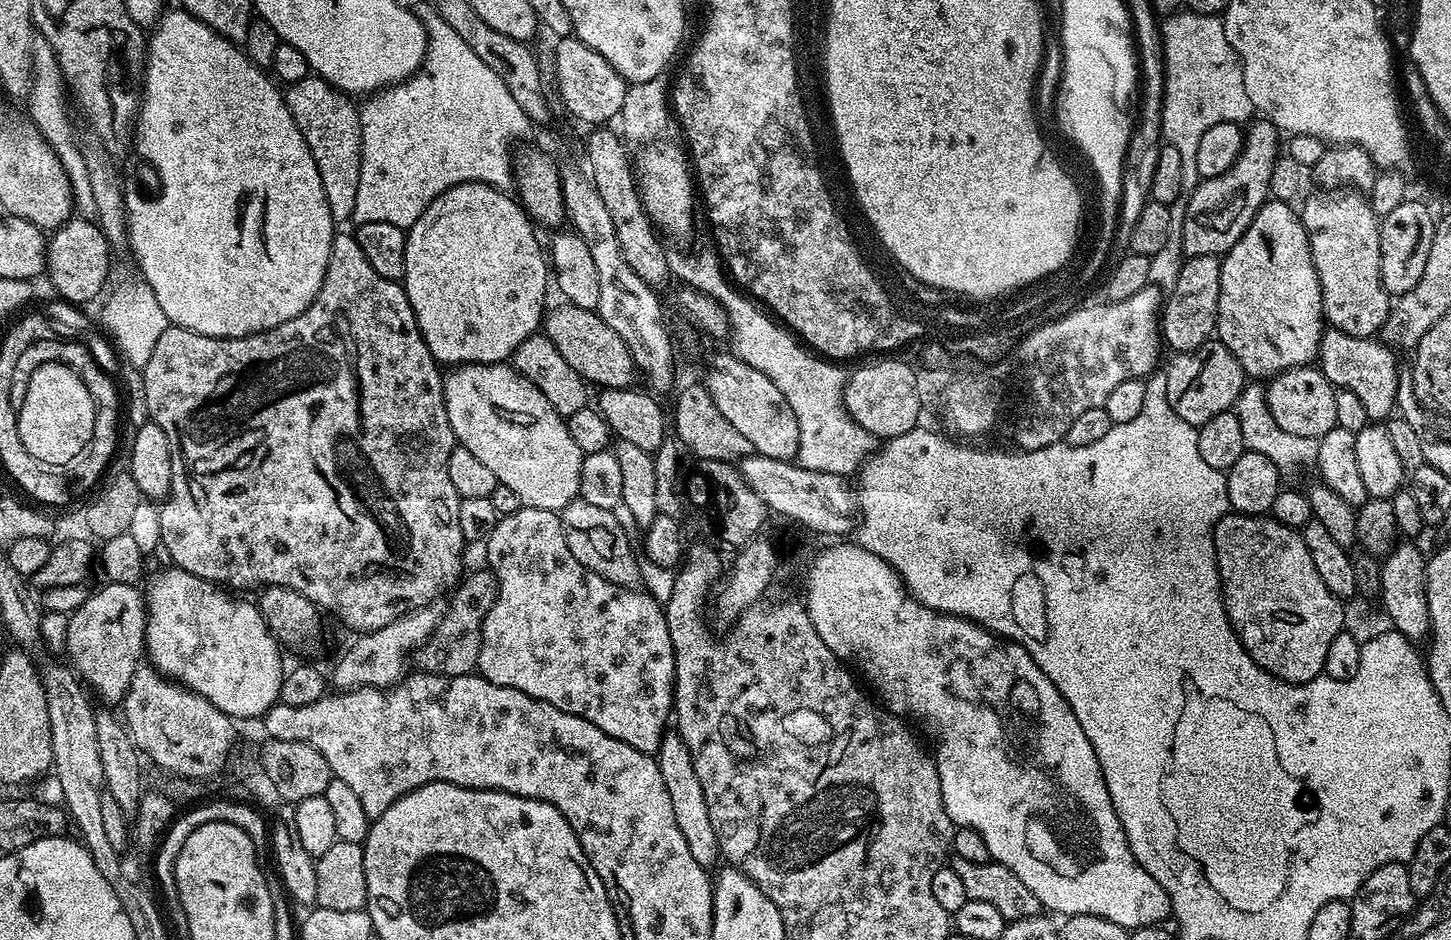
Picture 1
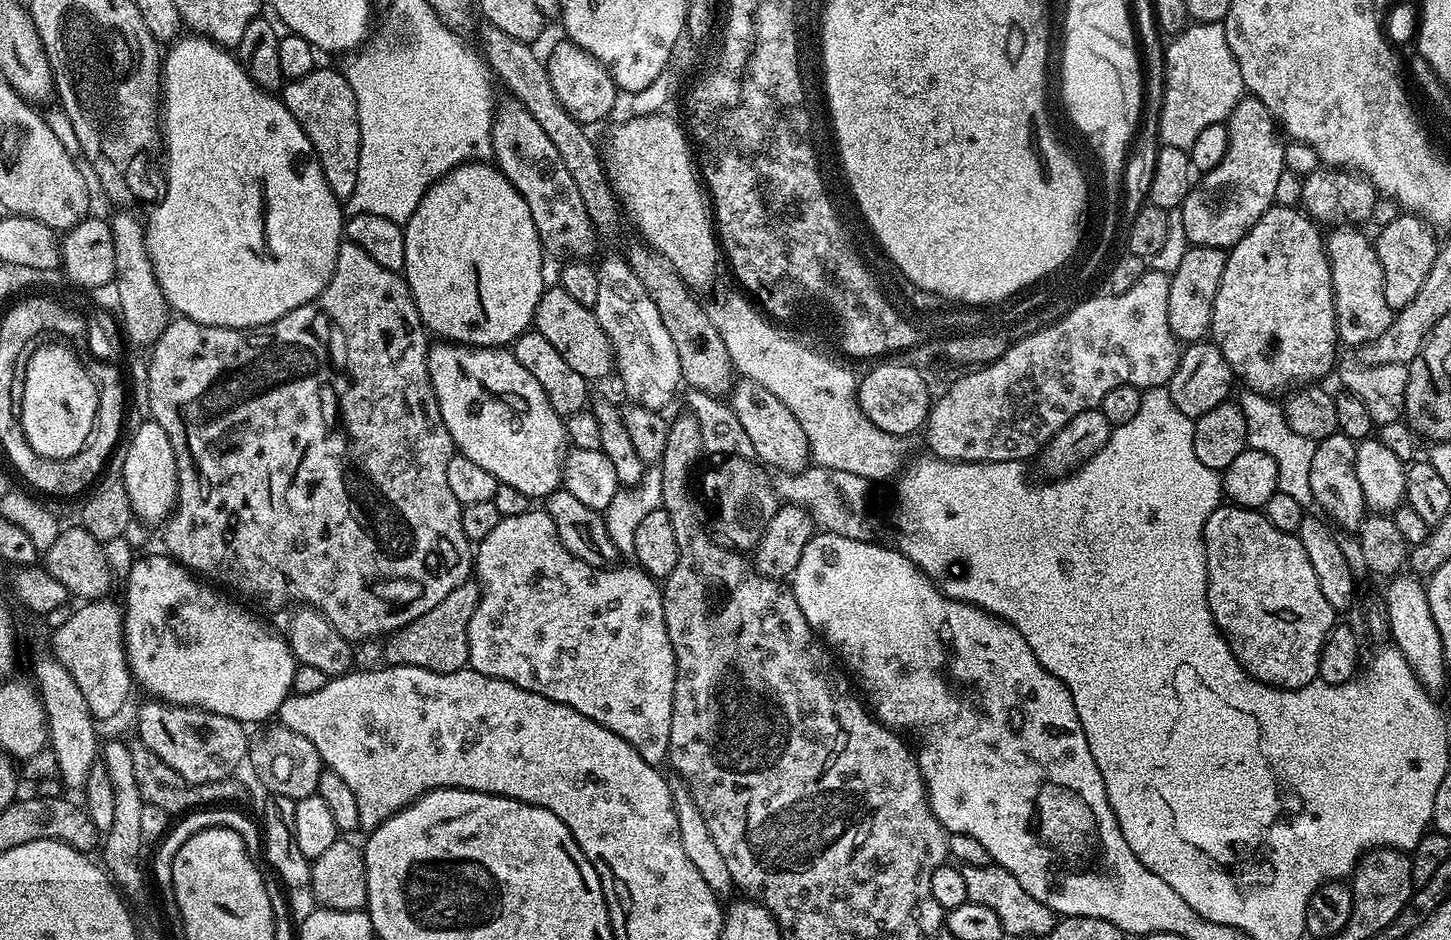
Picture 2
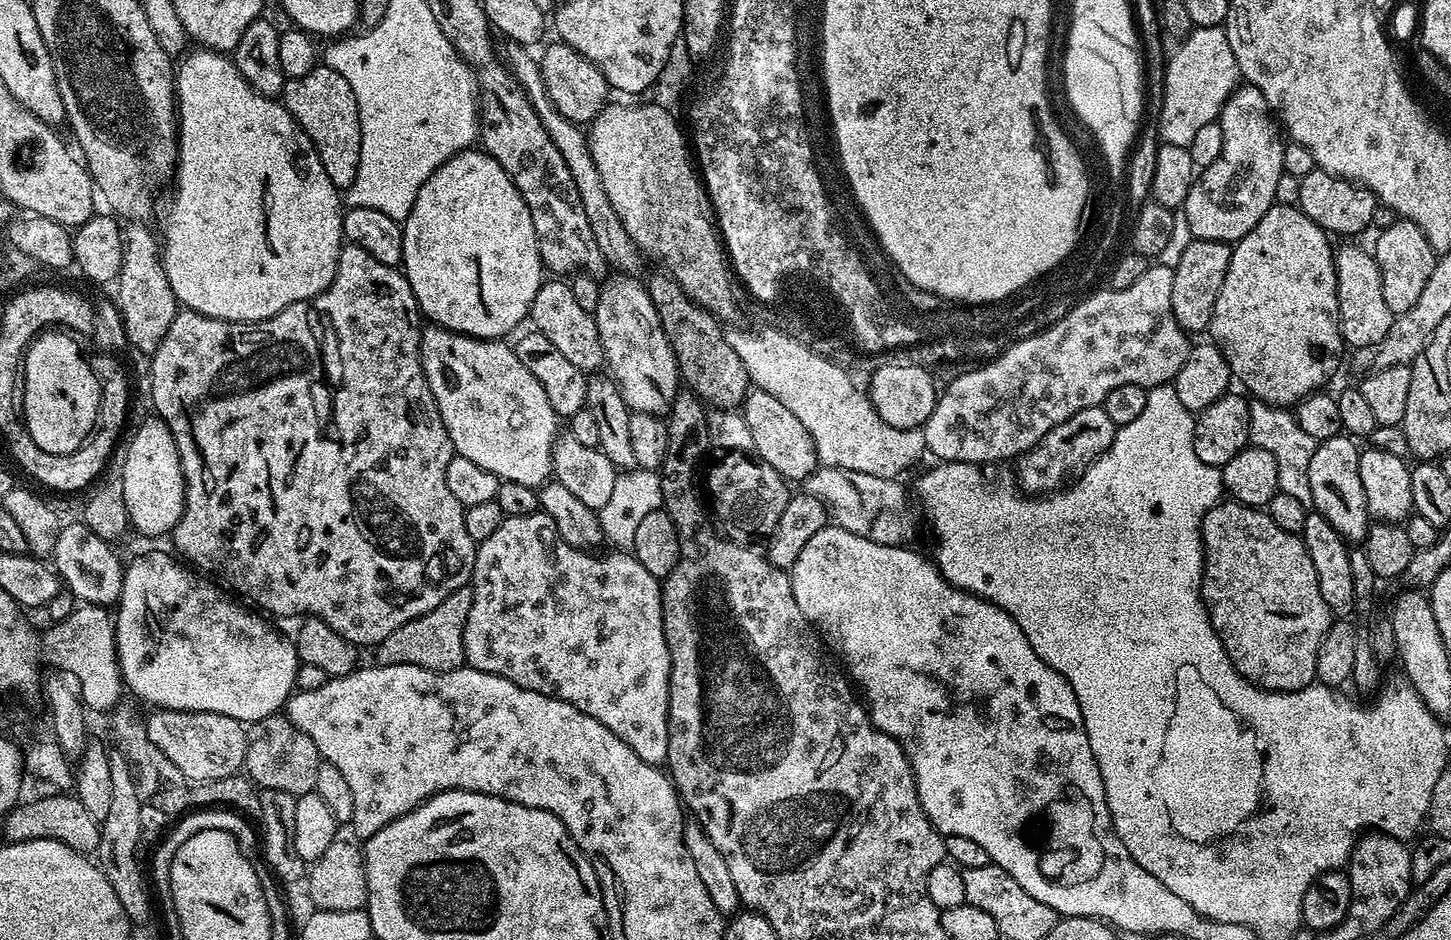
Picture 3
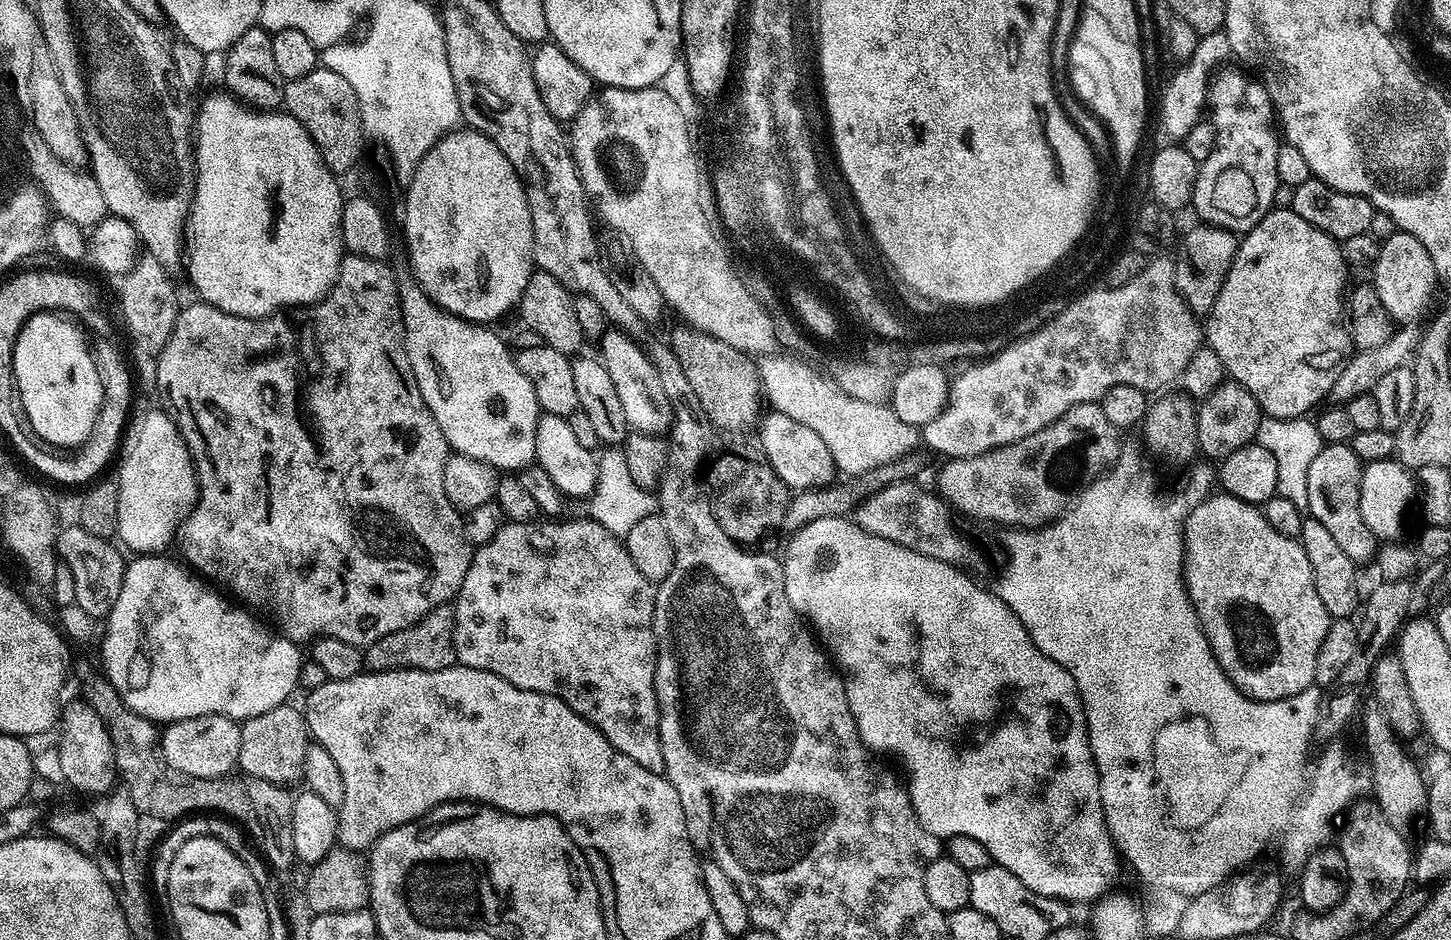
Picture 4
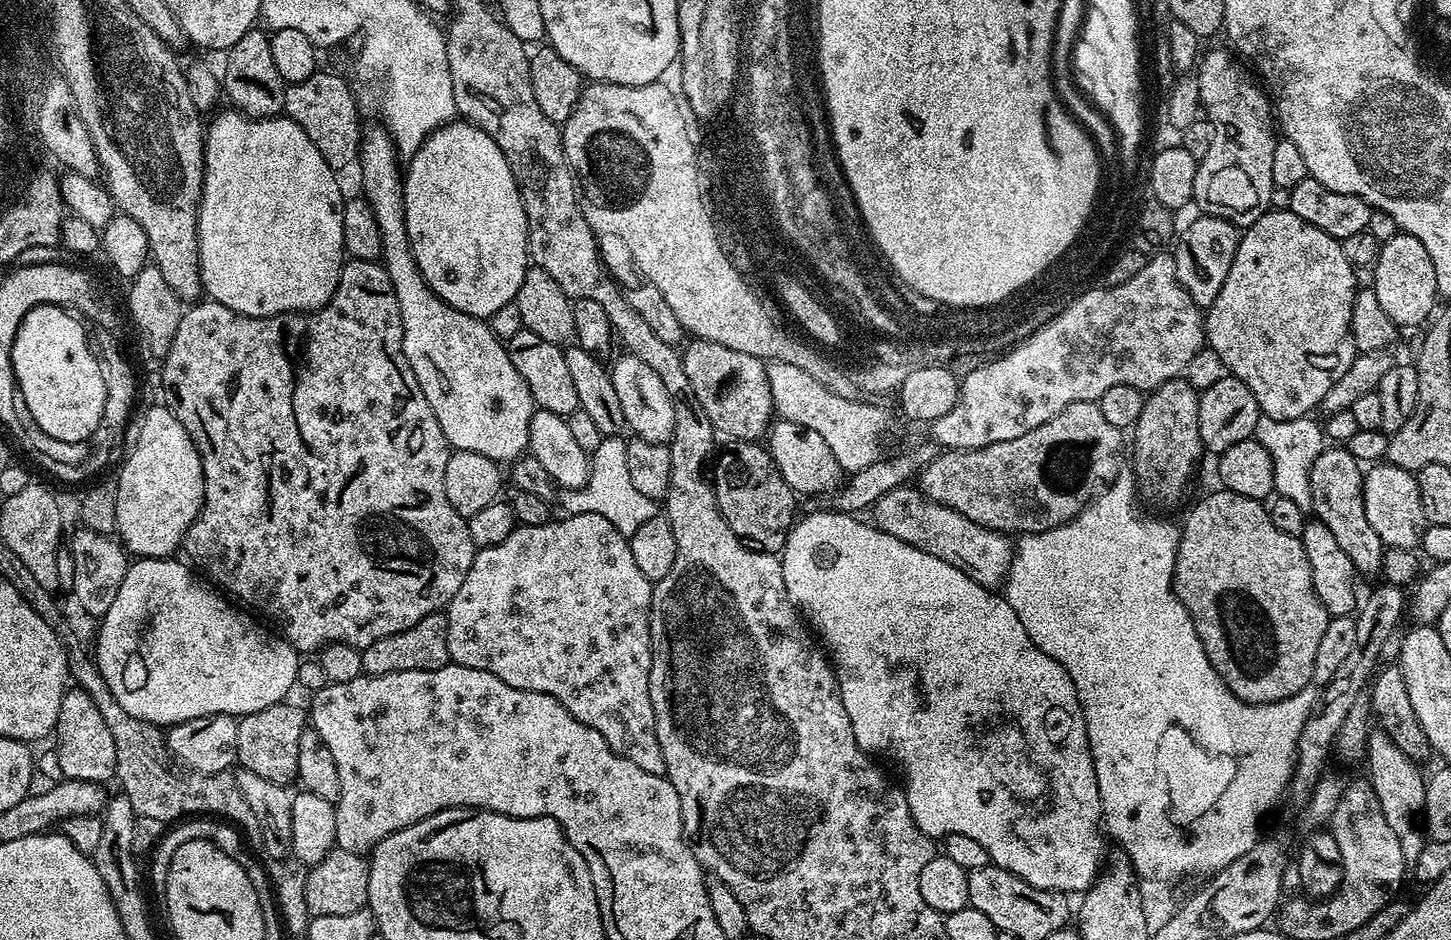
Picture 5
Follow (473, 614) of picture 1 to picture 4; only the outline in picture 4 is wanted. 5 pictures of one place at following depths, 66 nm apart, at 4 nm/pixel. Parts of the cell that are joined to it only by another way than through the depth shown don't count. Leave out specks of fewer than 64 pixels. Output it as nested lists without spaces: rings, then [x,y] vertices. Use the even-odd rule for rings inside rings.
[[[451,603],[439,604],[418,622],[402,630],[394,630],[394,634],[386,634],[386,638],[378,638],[378,642],[369,644],[363,649],[365,669],[369,672],[393,672],[403,668],[413,668],[429,672],[453,667],[457,663],[454,650],[455,621],[455,607]]]

